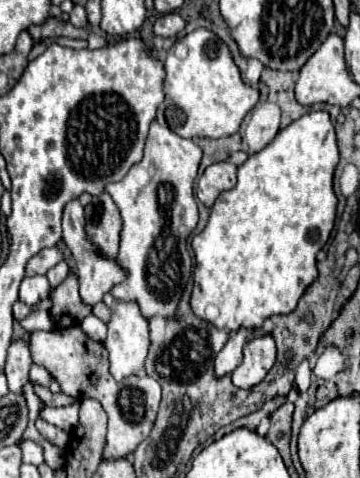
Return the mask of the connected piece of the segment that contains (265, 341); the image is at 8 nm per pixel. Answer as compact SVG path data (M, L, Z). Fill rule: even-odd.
M270 335L250 341L244 347L244 361L232 371L232 383L240 389L258 385L276 363L276 343Z

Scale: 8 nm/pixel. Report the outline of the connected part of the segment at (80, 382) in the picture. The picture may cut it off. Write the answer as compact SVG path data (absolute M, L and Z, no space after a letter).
M80 325L70 329L34 331L30 335L30 351L34 355L34 363L44 365L60 383L62 393L74 399L94 397L100 401L108 413L108 443L104 449L104 459L126 457L138 447L142 439L146 439L146 435L150 435L162 397L160 383L146 373L116 381L108 371L108 351L104 343L86 335Z

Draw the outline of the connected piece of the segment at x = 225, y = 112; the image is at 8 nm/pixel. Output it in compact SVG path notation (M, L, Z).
M196 29L180 37L168 49L164 69L166 123L180 137L218 139L234 135L246 113L258 101L258 91L242 83L226 43L208 29Z

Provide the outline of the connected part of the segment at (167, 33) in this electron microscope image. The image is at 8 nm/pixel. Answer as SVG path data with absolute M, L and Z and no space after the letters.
M178 13L162 15L156 19L153 25L153 33L160 37L177 37L178 33L184 29L184 19Z

